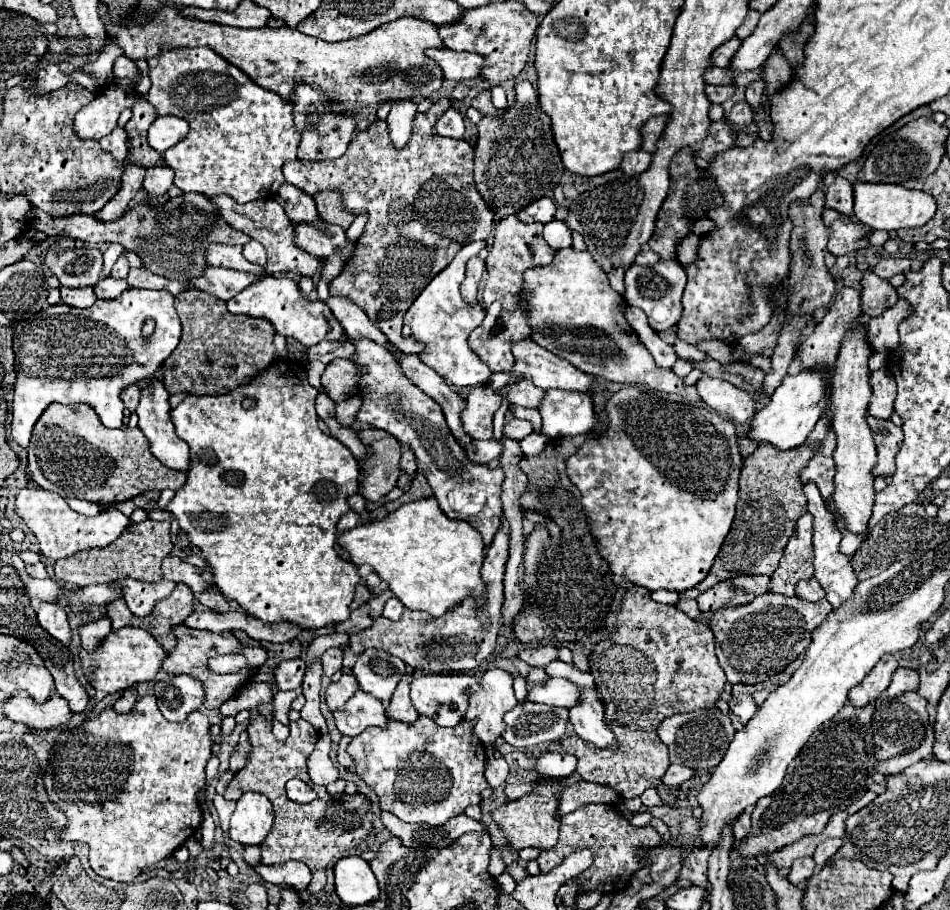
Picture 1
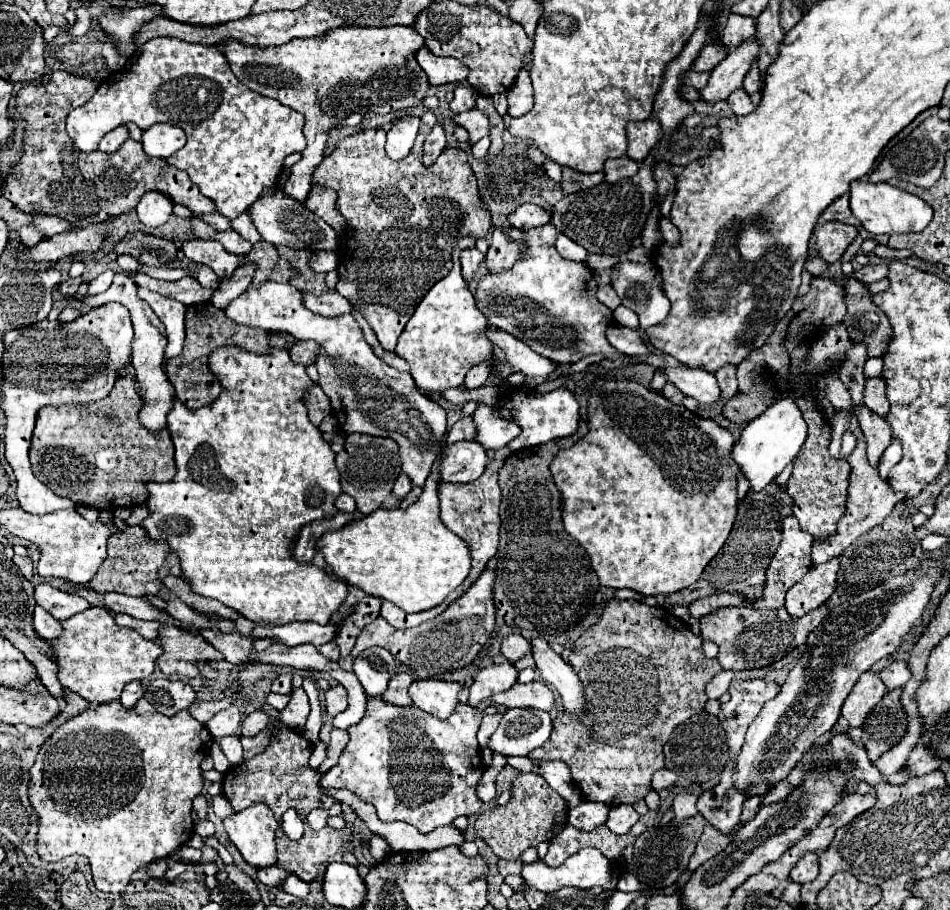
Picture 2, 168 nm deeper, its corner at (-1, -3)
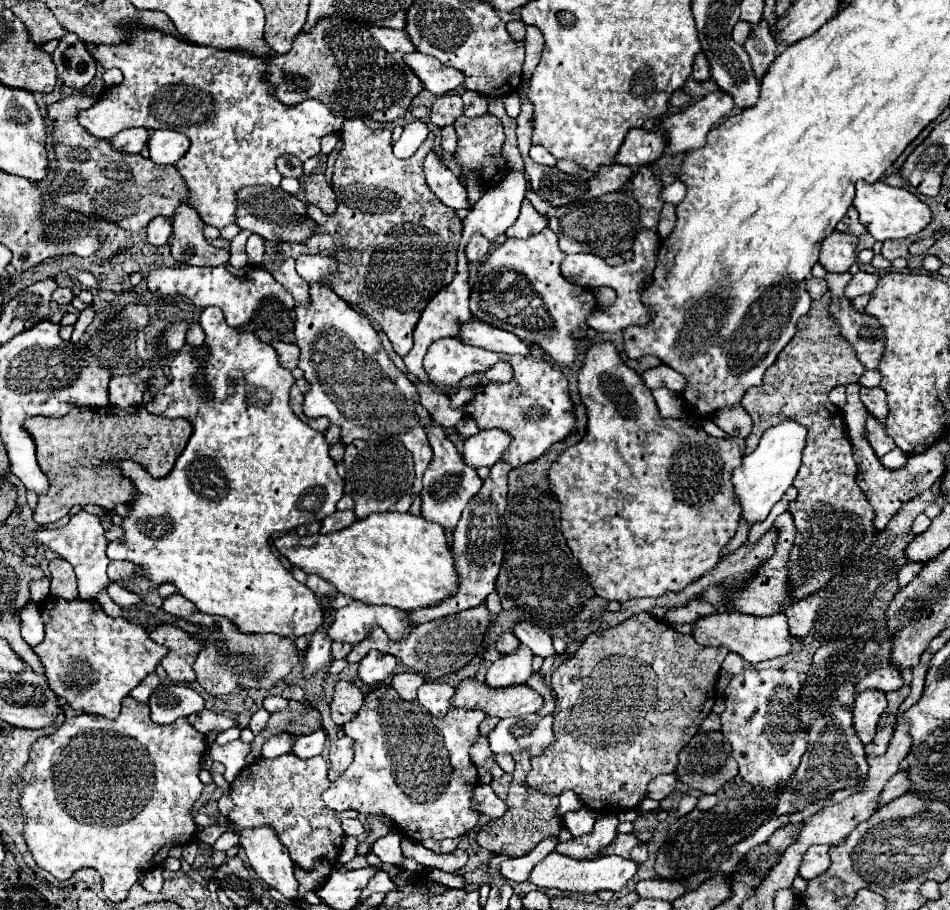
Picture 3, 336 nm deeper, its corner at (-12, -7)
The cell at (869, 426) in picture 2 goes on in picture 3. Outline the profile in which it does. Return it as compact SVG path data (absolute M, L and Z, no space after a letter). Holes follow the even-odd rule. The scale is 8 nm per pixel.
M870 416L866 422L866 438L872 444L878 458L882 458L884 454L888 454L890 450L896 448L894 440L890 440L890 436L886 434L886 426L882 422L878 422L874 416Z

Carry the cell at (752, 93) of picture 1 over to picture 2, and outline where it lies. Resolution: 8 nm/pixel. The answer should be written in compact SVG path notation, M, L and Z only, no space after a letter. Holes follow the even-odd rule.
M751 64L751 70L747 72L747 76L745 76L745 80L743 80L743 88L745 88L749 94L759 92L759 88L761 88L761 76L759 76L757 64Z

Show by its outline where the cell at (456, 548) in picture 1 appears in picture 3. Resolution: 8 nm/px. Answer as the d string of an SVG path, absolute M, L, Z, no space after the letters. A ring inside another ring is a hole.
M410 512L370 514L332 534L284 534L274 544L294 566L306 574L322 574L340 594L364 604L390 604L414 612L436 606L458 592L458 572L444 528Z

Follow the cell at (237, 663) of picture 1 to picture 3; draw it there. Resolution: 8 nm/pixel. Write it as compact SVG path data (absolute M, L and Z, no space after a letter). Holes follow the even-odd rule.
M207 709L190 716L188 720L202 734L208 734L208 732L214 732L214 730L222 732L222 730L228 730L228 728L232 728L236 724L232 716L222 716L222 714L216 714L216 712Z

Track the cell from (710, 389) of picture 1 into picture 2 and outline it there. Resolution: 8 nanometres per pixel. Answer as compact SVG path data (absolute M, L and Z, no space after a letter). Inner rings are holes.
M665 368L665 378L685 396L695 398L701 406L711 406L719 400L719 386L713 374L695 368Z

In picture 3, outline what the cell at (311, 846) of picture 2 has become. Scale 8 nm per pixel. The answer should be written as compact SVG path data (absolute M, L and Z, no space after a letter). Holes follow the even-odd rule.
M288 752L274 760L260 758L258 762L246 766L232 782L230 798L234 800L234 810L228 818L242 828L258 824L274 826L280 834L280 842L288 848L290 858L310 872L316 860L336 862L344 840L344 830L336 820L358 816L354 810L336 812L328 808L320 798L328 786L328 762L322 756L302 760L294 752Z

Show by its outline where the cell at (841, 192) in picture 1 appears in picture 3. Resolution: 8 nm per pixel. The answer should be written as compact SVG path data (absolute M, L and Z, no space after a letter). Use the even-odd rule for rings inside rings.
M852 206L852 208L846 212L846 216L838 222L836 230L840 230L840 232L850 232L850 234L856 234L856 236L866 234L866 228L864 228L862 222L858 220L858 212L856 212L854 206Z

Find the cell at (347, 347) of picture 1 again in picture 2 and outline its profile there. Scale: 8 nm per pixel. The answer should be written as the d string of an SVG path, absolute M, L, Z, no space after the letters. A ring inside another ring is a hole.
M299 340L295 342L291 348L289 348L289 356L295 364L313 364L315 362L315 356L317 356L317 350L319 346L315 342L305 342L305 340Z

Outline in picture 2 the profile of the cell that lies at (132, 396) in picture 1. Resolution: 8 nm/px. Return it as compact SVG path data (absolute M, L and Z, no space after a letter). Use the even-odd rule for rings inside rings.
M121 376L115 382L111 394L99 402L91 404L61 404L45 406L37 412L37 422L31 442L31 464L35 476L49 486L57 496L69 498L75 504L85 504L97 510L115 510L115 508L133 508L141 506L147 500L147 482L169 482L175 476L173 460L173 442L169 430L151 432L139 422L141 398L135 390L131 376Z

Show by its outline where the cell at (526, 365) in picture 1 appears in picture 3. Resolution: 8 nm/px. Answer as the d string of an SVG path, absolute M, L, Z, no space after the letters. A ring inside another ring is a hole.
M470 320L470 324L462 326L460 340L470 346L478 346L490 352L508 352L508 354L530 356L530 346L522 342L518 336L514 336L512 332L494 328L486 322L478 322L478 320Z

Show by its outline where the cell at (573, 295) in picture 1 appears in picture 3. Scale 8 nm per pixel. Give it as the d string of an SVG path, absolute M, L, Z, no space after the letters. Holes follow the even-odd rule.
M544 228L540 234L534 234L534 236L530 236L530 238L508 238L498 250L494 250L482 264L480 264L480 270L478 270L478 278L476 278L476 282L474 282L474 286L472 286L472 296L470 296L470 310L474 312L474 318L476 320L480 320L480 322L486 322L486 324L492 324L492 326L496 326L496 328L500 328L500 330L508 330L508 332L512 332L512 334L516 334L520 340L524 340L526 344L538 344L556 364L562 364L562 366L572 366L574 362L576 362L576 358L578 358L578 354L582 352L582 342L584 340L588 340L590 336L588 334L596 334L596 332L590 332L590 326L586 324L586 320L588 320L588 316L596 310L596 306L598 306L598 302L596 302L596 296L594 296L594 290L590 290L590 288L584 288L584 286L578 286L578 284L572 284L572 282L568 282L564 276L562 276L562 272L560 272L560 264L562 264L562 258L564 258L566 254L562 252L559 248L558 236L556 236L556 232L552 232L550 228Z

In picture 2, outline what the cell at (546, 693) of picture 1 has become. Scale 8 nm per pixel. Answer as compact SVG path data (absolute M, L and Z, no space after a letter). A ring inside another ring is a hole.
M537 680L529 684L517 682L509 690L491 696L491 700L483 700L483 704L479 704L477 708L485 710L487 706L493 706L493 704L503 708L503 714L511 708L539 708L539 710L551 712L555 708L555 696L545 682L537 682Z

